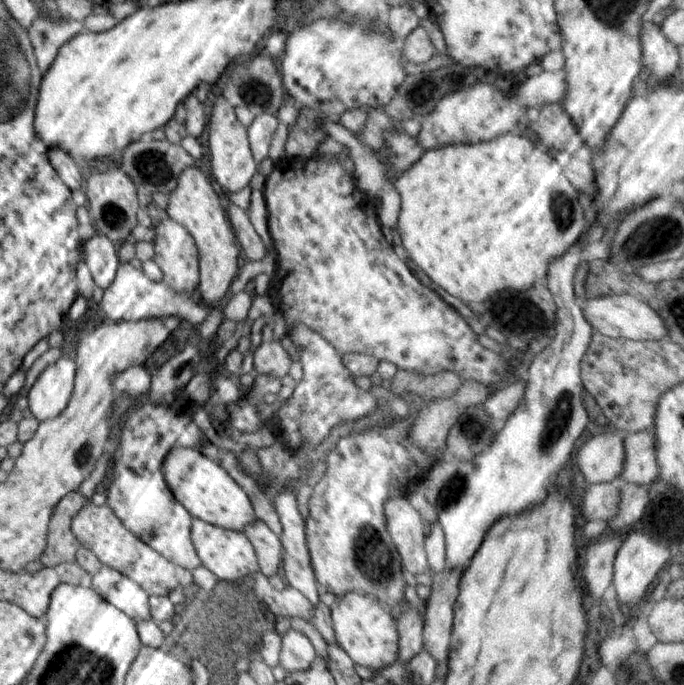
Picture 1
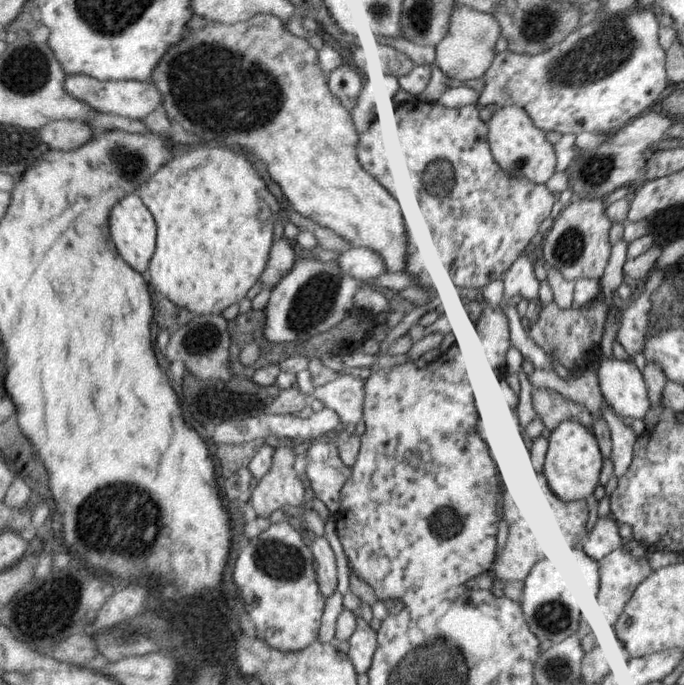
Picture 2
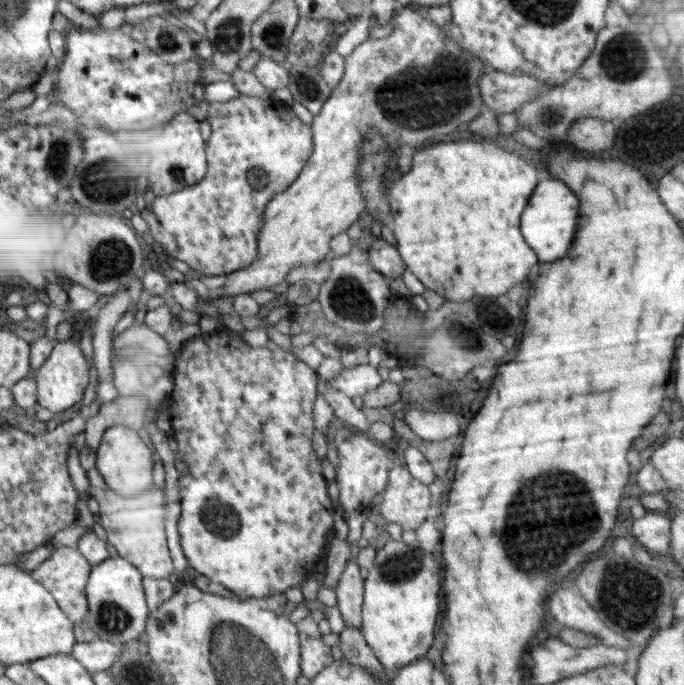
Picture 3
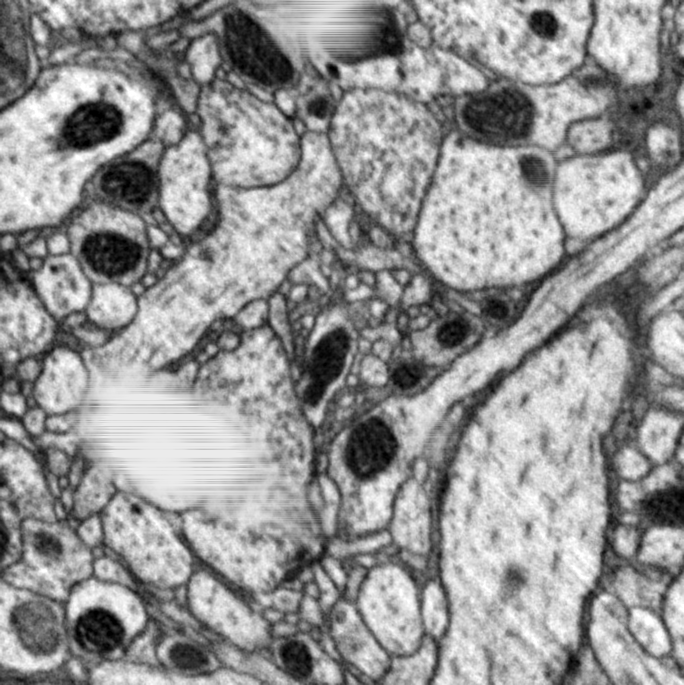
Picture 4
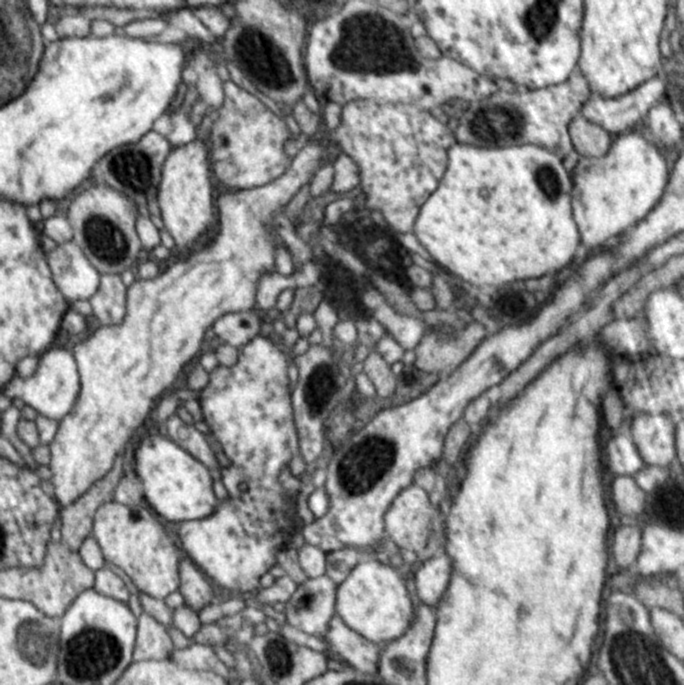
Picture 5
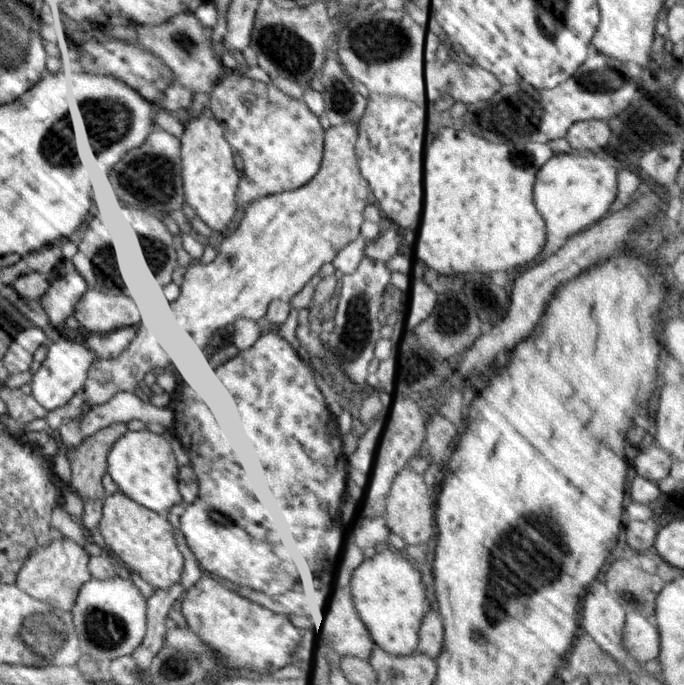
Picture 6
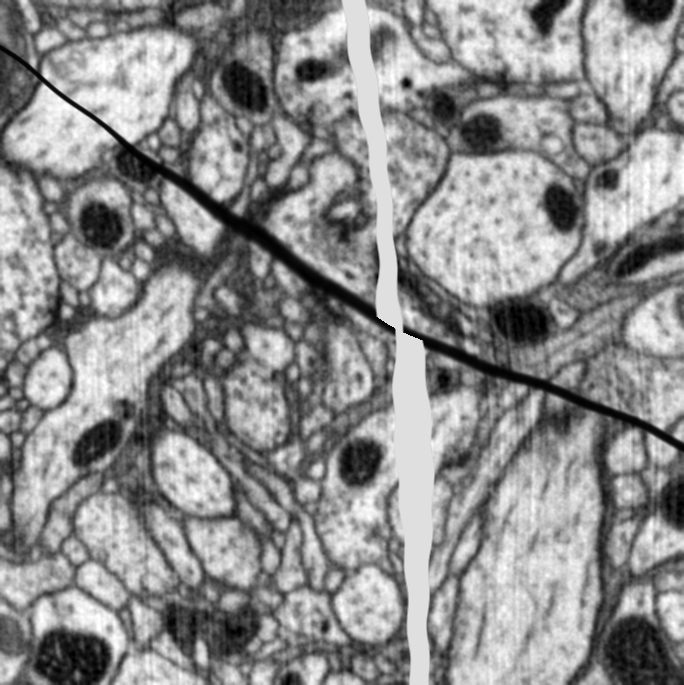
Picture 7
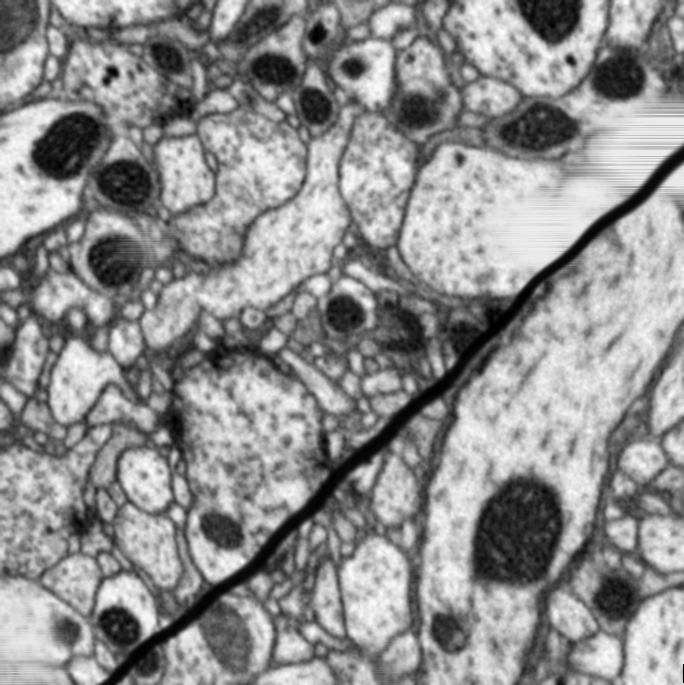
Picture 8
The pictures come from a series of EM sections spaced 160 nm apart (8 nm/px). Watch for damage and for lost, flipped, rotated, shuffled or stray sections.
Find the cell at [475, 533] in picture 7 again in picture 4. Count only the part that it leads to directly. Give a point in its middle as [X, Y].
[434, 602]

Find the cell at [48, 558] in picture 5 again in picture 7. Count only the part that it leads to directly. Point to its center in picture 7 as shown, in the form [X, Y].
[23, 584]

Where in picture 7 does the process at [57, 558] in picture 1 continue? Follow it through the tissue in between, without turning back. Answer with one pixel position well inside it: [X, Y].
[60, 525]

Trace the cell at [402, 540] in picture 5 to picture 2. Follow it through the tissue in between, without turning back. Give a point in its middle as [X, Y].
[281, 487]

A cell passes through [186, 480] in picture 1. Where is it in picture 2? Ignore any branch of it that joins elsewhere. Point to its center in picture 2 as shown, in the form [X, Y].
[573, 461]

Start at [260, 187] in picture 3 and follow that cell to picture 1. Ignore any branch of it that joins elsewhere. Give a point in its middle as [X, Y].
[231, 158]

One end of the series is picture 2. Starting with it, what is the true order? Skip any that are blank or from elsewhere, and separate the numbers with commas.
2, 3, 8, 6, 4, 5, 7, 1

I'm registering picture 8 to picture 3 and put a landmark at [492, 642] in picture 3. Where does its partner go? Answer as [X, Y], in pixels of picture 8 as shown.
[474, 636]

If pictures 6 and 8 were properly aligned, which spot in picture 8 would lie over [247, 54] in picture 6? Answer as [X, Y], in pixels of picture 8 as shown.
[233, 78]

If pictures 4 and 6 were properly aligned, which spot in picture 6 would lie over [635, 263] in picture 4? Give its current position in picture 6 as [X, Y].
[626, 255]

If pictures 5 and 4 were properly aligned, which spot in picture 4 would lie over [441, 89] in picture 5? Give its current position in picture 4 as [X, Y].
[433, 78]

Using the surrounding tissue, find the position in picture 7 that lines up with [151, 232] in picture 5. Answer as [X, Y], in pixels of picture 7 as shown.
[152, 224]

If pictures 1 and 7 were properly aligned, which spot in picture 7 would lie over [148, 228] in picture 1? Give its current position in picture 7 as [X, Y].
[134, 220]

